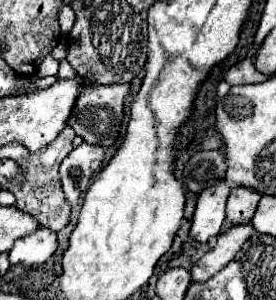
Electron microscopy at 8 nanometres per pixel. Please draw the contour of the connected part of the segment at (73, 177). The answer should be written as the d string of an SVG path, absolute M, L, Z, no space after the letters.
M82 143L74 147L60 165L60 181L64 195L72 207L76 207L82 193L86 193L92 175L104 161L104 149L98 145Z

